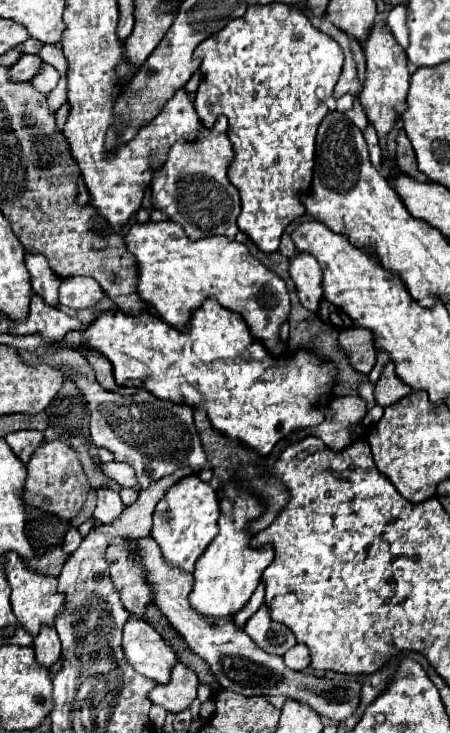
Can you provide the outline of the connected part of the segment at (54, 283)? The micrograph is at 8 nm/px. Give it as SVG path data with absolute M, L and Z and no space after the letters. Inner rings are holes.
M26 253L26 267L32 275L32 287L34 293L38 297L44 297L44 301L50 307L58 307L58 287L62 283L62 279L50 269L46 257L42 255L34 255L34 253Z

